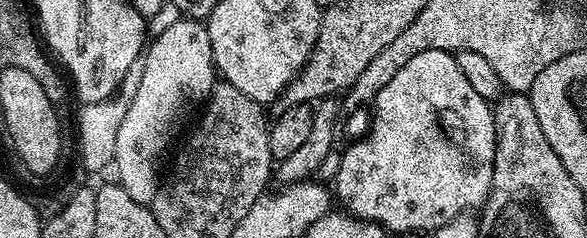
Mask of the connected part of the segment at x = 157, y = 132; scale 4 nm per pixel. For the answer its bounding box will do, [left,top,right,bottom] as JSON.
[113,17,219,205]

